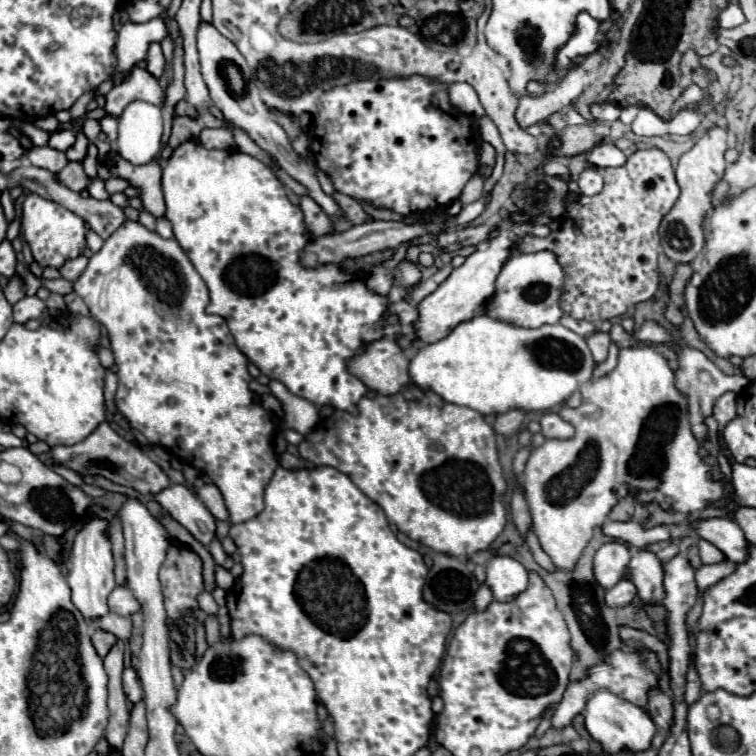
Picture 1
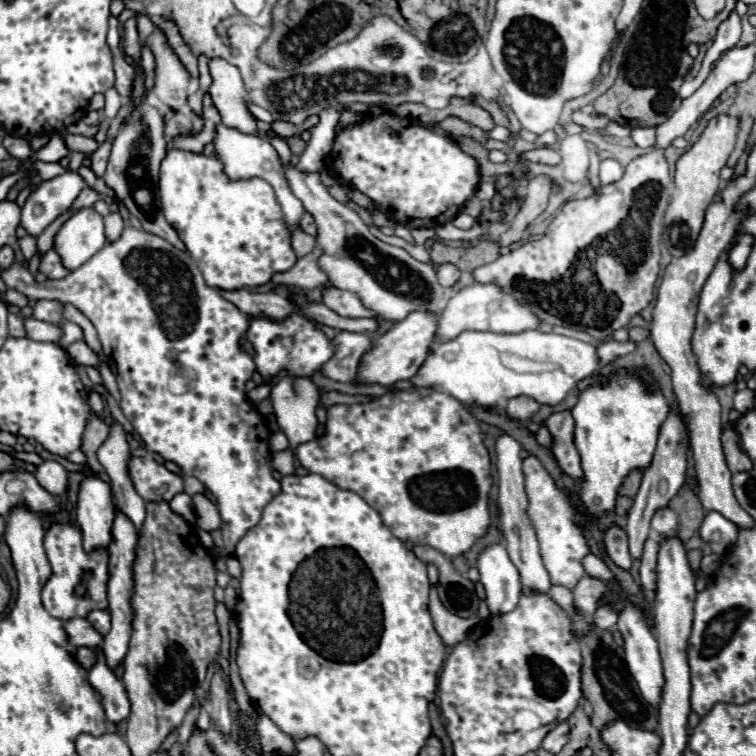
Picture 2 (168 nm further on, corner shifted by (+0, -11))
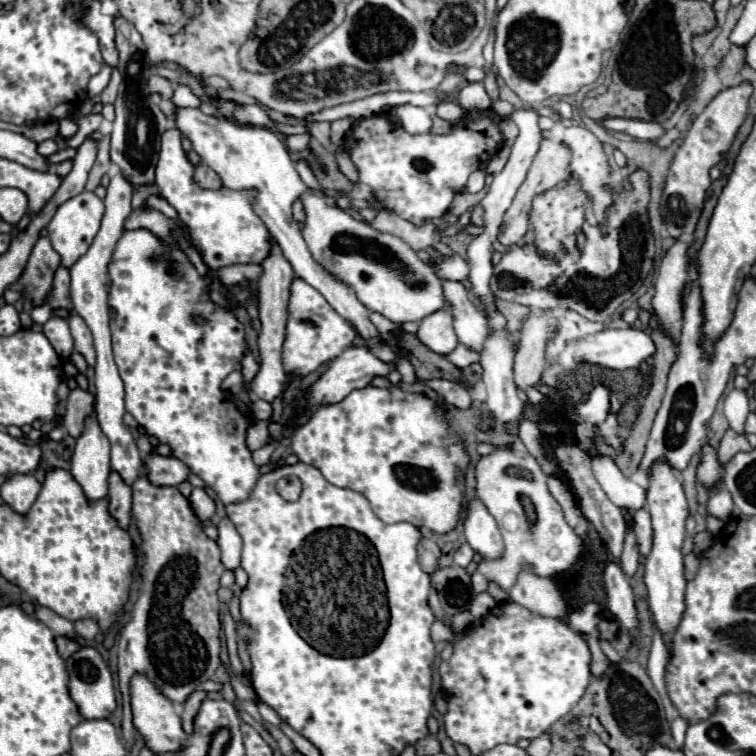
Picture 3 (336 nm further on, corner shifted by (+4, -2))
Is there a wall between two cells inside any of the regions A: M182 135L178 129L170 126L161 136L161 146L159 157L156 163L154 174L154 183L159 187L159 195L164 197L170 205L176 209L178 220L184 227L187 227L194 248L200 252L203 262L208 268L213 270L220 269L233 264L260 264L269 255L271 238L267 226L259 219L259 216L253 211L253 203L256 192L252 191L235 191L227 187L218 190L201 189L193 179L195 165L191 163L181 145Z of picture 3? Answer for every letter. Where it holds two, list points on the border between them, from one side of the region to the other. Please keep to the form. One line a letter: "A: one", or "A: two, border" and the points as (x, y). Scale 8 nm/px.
A: one

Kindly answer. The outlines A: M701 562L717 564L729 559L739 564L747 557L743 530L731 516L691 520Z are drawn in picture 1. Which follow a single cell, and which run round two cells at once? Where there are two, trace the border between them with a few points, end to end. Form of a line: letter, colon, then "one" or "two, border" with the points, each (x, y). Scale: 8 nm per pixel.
A: two, border (697, 538), (704, 538), (711, 542), (725, 558)

